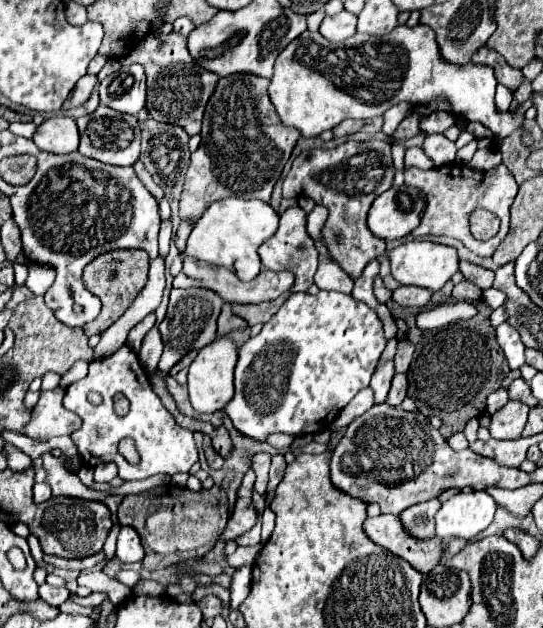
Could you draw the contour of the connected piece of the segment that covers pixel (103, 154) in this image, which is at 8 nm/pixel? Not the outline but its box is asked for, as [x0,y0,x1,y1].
[77,105,141,167]

